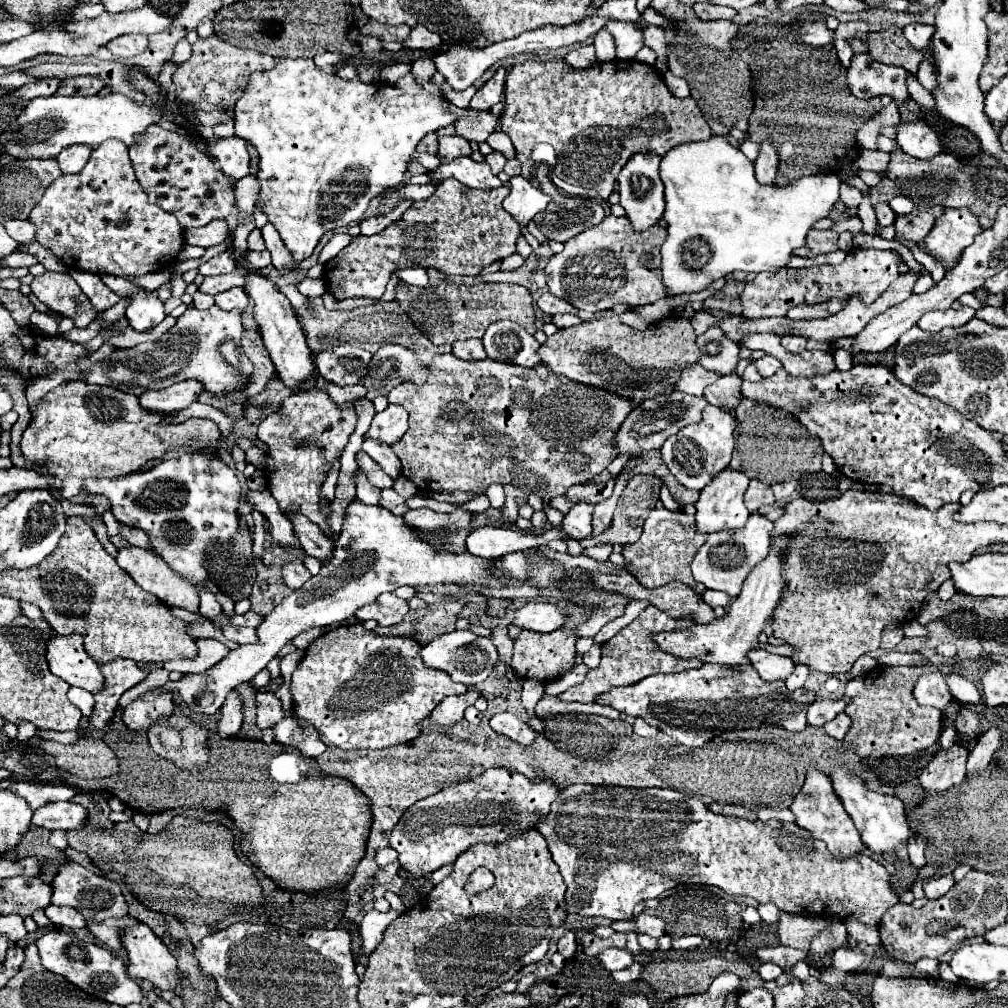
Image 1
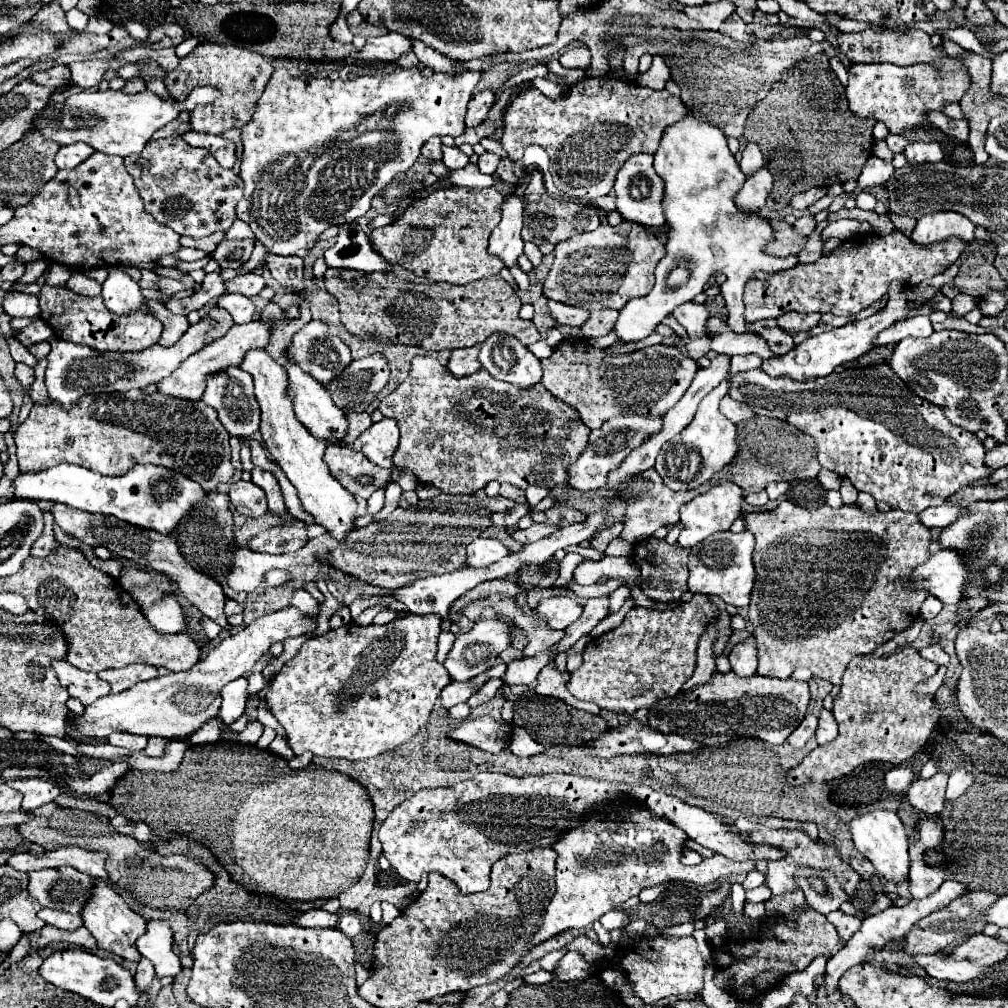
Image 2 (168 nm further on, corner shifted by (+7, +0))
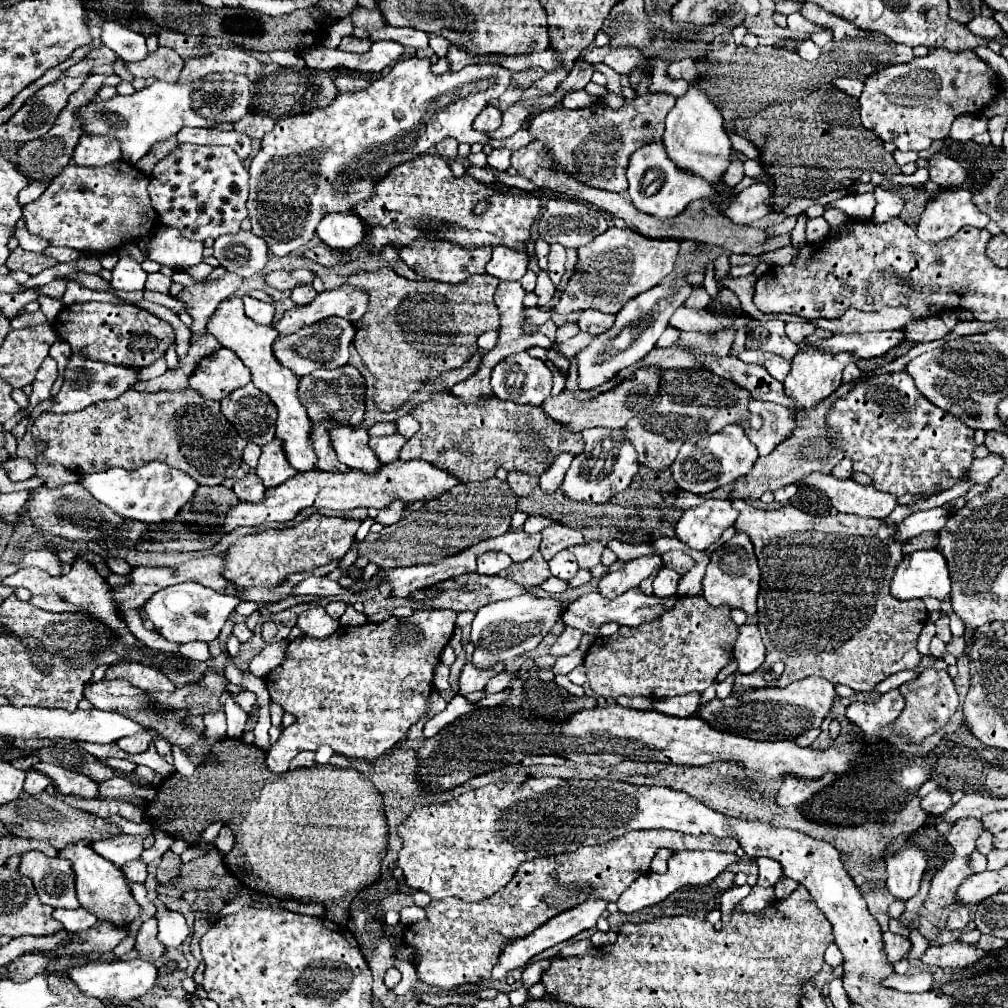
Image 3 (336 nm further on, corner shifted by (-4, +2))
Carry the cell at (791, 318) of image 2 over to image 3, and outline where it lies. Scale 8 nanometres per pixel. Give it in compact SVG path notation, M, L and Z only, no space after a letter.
M788 322L786 324L786 336L796 344L804 342L810 334L814 334L814 330L816 326L812 322Z

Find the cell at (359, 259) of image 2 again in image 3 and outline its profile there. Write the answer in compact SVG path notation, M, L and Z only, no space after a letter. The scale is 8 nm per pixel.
M330 212L326 214L318 228L316 236L330 248L354 248L364 238L364 224L356 218L354 212Z

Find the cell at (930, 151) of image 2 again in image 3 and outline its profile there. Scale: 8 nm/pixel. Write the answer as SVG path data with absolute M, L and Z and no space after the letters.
M934 154L930 158L930 180L938 186L962 186L966 182L966 170L950 156Z

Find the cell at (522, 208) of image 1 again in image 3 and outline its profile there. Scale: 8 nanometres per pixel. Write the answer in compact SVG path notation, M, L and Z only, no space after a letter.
M502 246L492 250L492 260L486 264L486 274L504 282L512 282L526 274L526 266L528 258L524 258L524 254L518 250L506 250L506 246Z

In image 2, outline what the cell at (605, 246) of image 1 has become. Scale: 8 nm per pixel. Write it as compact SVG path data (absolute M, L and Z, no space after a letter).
M623 220L619 226L603 224L593 232L577 234L555 246L555 260L543 284L543 294L585 310L621 310L629 300L653 290L655 264L665 254L663 244L641 224Z

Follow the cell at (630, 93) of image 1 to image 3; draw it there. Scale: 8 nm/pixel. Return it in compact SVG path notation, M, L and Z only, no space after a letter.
M644 94L626 102L620 110L610 110L600 102L582 110L554 108L532 118L528 130L550 148L554 162L576 176L576 180L608 192L624 192L628 188L626 168L630 154L648 142L662 140L664 118L674 100L668 94Z

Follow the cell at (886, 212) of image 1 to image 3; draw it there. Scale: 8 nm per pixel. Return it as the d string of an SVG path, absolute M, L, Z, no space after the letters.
M848 194L840 200L834 202L836 208L844 210L850 218L860 218L860 220L866 220L866 218L872 218L872 212L874 212L874 206L876 206L876 200L874 200L874 194Z

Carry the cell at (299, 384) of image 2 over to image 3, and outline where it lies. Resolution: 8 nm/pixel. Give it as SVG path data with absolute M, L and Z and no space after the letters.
M334 426L332 430L332 446L342 464L352 470L364 474L376 474L380 470L380 462L374 450L368 446L368 432L352 426Z

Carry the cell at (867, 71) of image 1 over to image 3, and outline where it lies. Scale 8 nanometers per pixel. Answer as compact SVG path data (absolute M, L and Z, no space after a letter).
M932 50L924 58L888 66L864 82L860 96L862 126L872 130L882 142L892 142L902 152L928 150L934 140L948 136L954 118L982 112L990 104L1000 92L1000 80L994 80L994 76L990 66L972 50Z

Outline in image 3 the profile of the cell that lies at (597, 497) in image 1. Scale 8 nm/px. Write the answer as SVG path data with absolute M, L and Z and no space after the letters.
M554 522L550 528L546 528L542 532L542 536L544 538L542 538L540 552L542 552L544 560L552 560L554 554L558 554L560 550L584 544L584 536L580 530L572 530L564 524L558 524L558 522Z

